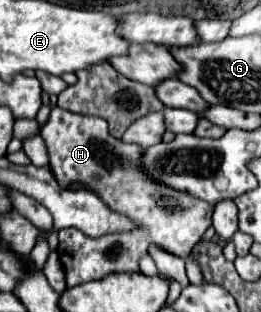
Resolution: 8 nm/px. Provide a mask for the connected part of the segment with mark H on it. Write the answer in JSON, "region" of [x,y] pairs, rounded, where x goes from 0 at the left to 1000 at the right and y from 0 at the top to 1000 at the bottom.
{"region":[[[203,343],[188,388],[157,407],[157,439],[172,446],[188,535],[226,599],[264,606],[280,587],[310,587],[410,651],[433,683],[479,689],[517,715],[510,740],[387,760],[341,760],[287,728],[234,734],[218,811],[257,920],[379,901],[425,875],[533,875],[533,830],[571,817],[579,785],[709,824],[808,721],[816,657],[571,567],[548,542],[548,471],[433,439],[402,381]]]}

